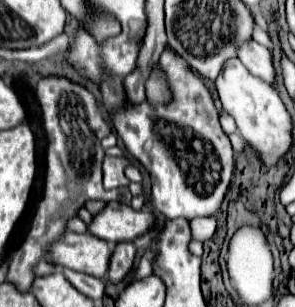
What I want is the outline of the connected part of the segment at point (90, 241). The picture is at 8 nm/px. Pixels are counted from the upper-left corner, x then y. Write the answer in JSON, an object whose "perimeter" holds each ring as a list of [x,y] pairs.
{"perimeter":[[[69,231],[63,239],[59,239],[59,243],[51,245],[49,253],[53,263],[59,267],[69,267],[73,271],[105,279],[113,245],[97,239],[93,233],[79,235]]]}

